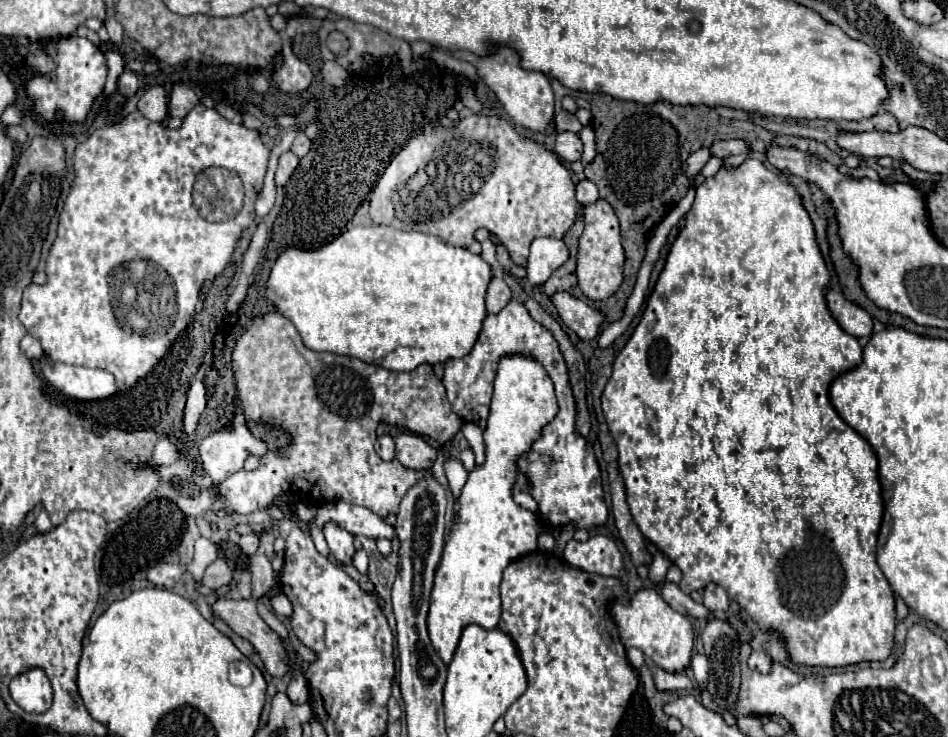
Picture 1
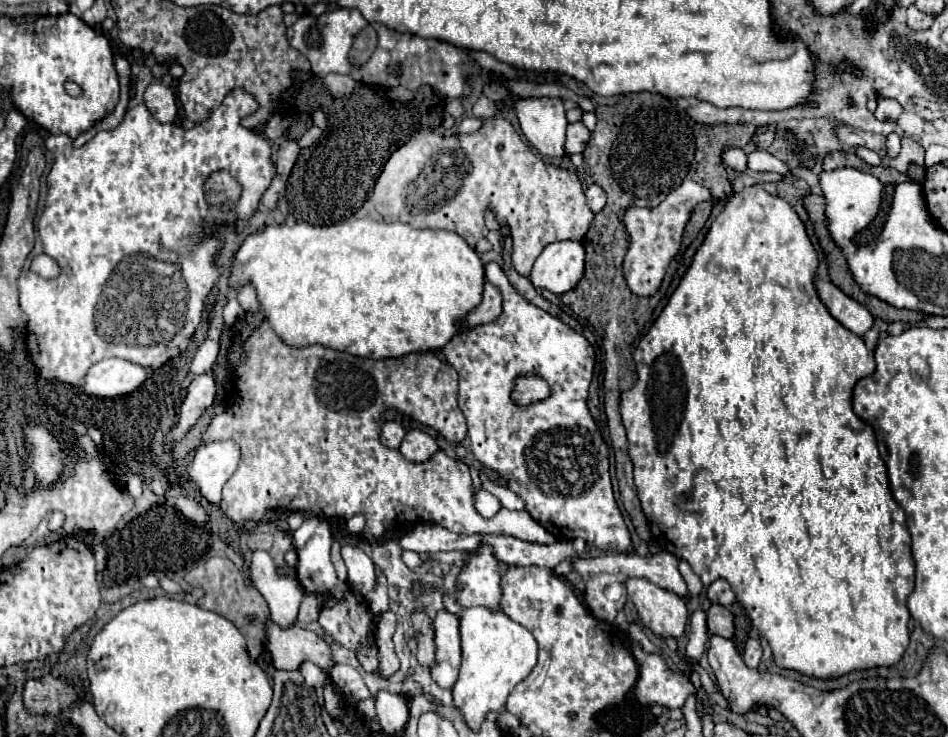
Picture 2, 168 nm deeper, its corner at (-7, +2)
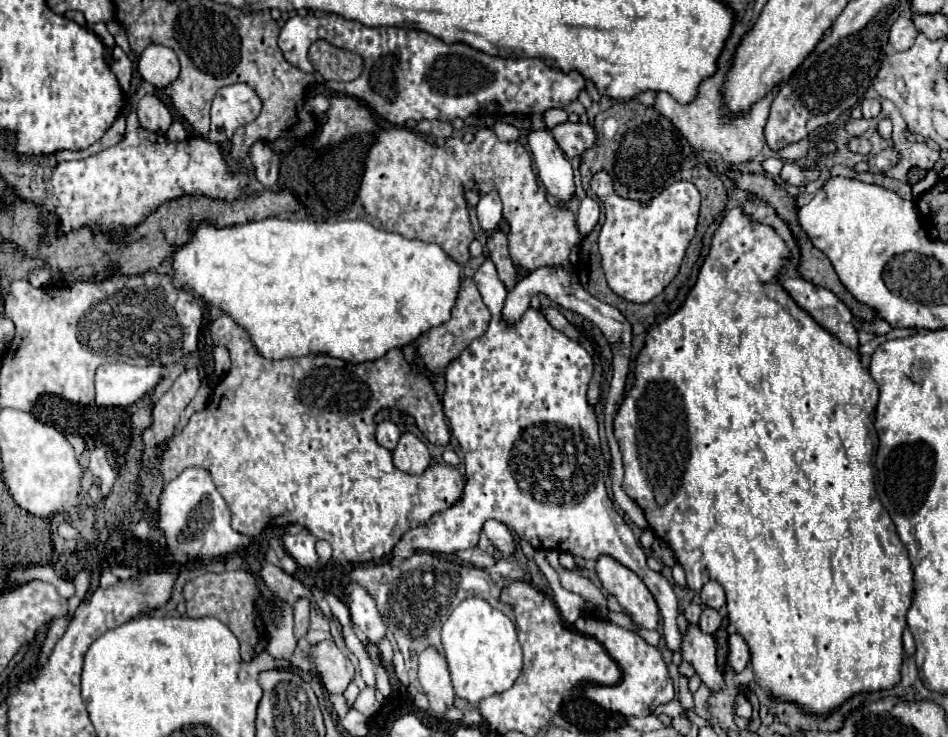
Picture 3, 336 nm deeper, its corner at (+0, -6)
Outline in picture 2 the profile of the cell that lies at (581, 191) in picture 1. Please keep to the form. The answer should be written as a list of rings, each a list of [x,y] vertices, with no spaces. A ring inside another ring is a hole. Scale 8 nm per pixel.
[[[595,183],[589,185],[585,191],[585,197],[587,197],[587,205],[591,207],[593,213],[599,213],[605,207],[605,191],[599,185],[595,185]]]

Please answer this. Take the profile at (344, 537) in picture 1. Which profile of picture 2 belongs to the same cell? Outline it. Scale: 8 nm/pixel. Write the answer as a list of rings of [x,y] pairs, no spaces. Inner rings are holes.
[[[347,543],[341,547],[341,557],[347,565],[347,575],[353,591],[361,595],[369,593],[375,587],[375,565],[369,555],[361,547]]]

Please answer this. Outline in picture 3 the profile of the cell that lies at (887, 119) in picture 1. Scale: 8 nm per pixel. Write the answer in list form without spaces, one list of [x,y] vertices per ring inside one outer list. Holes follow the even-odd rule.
[[[862,99],[862,113],[864,119],[874,119],[880,115],[880,101],[878,99]]]

